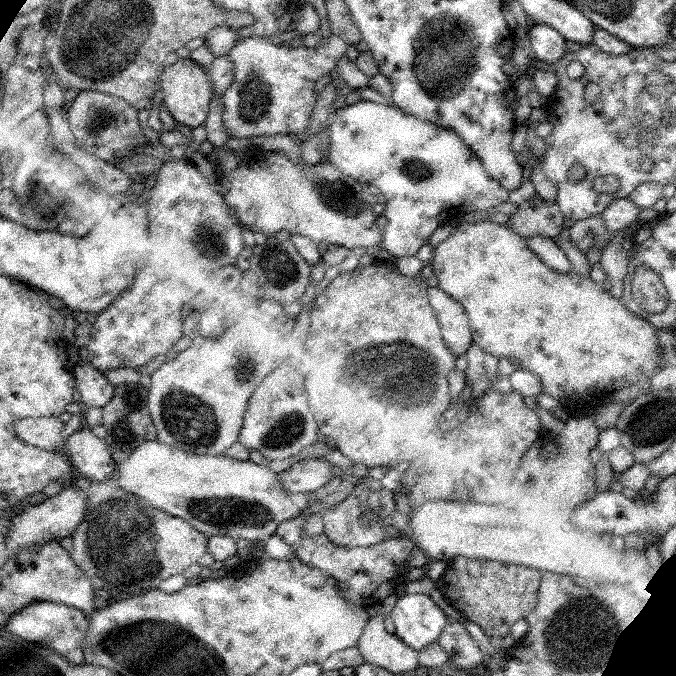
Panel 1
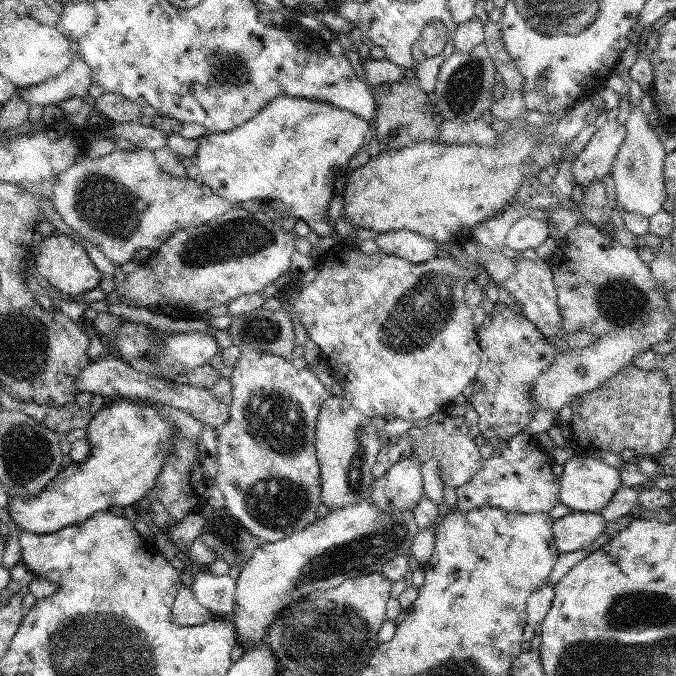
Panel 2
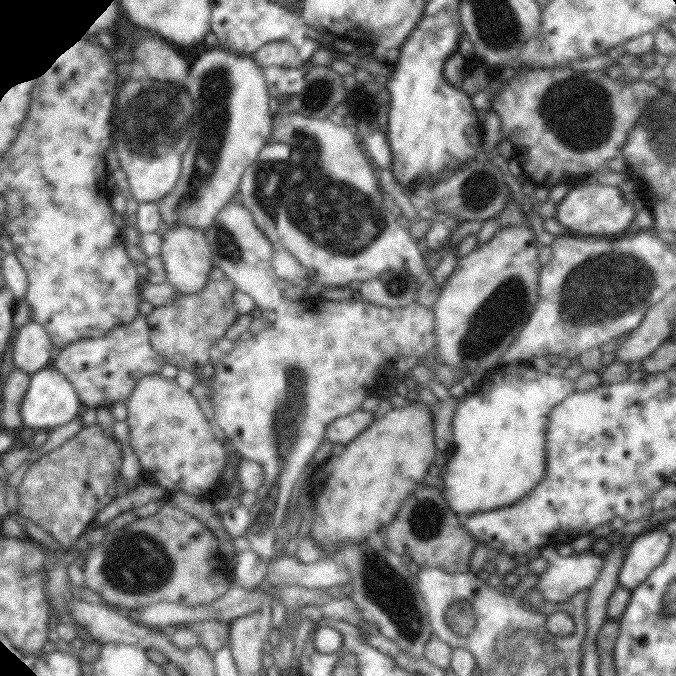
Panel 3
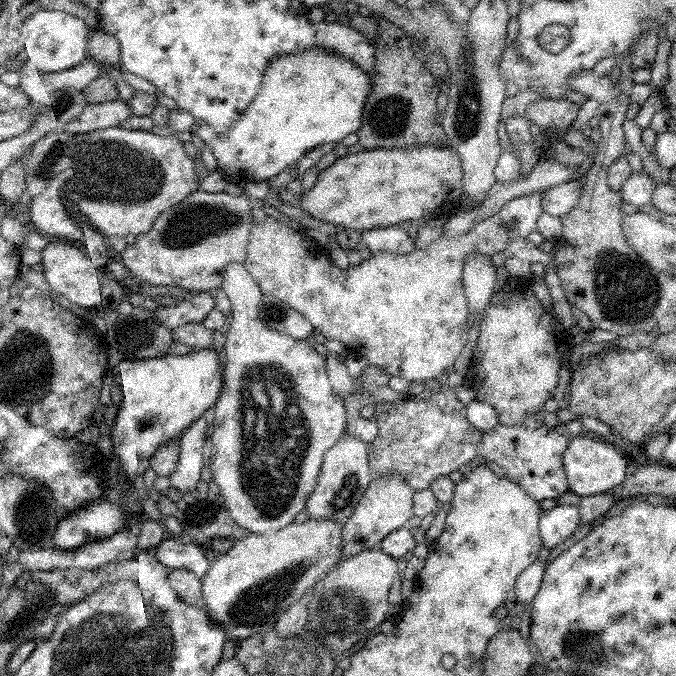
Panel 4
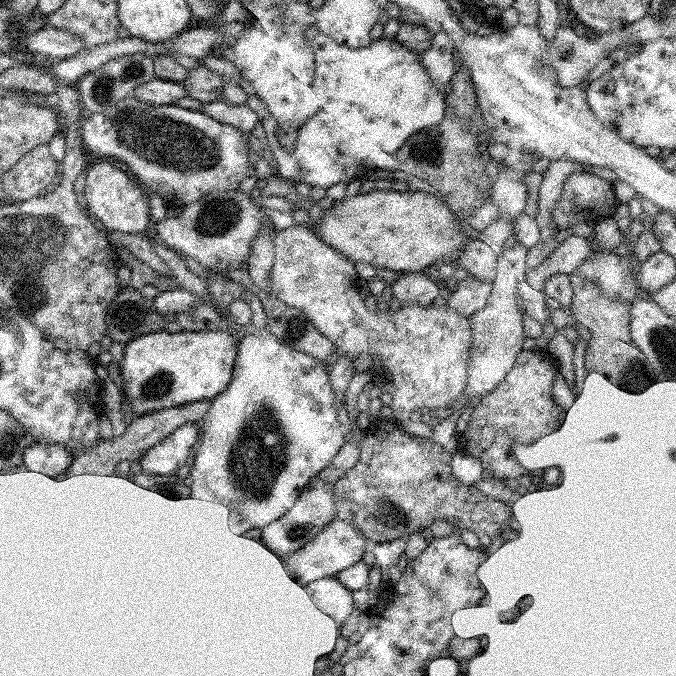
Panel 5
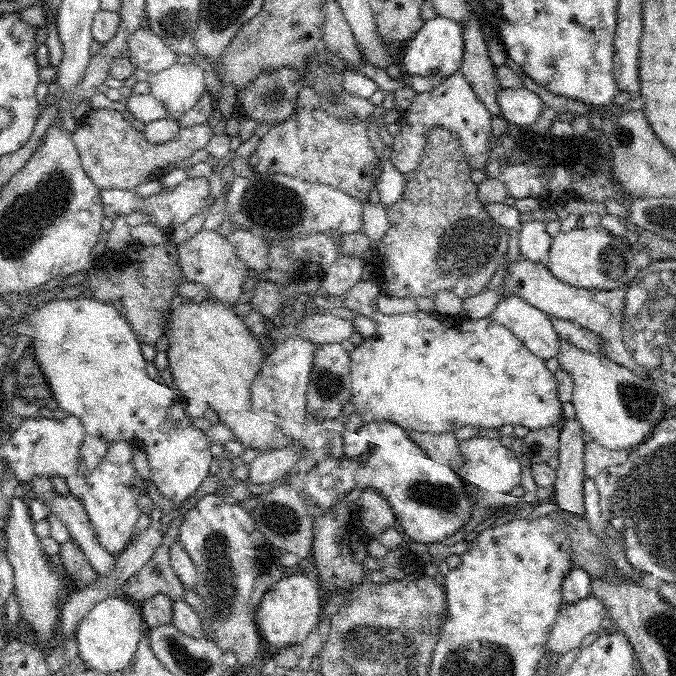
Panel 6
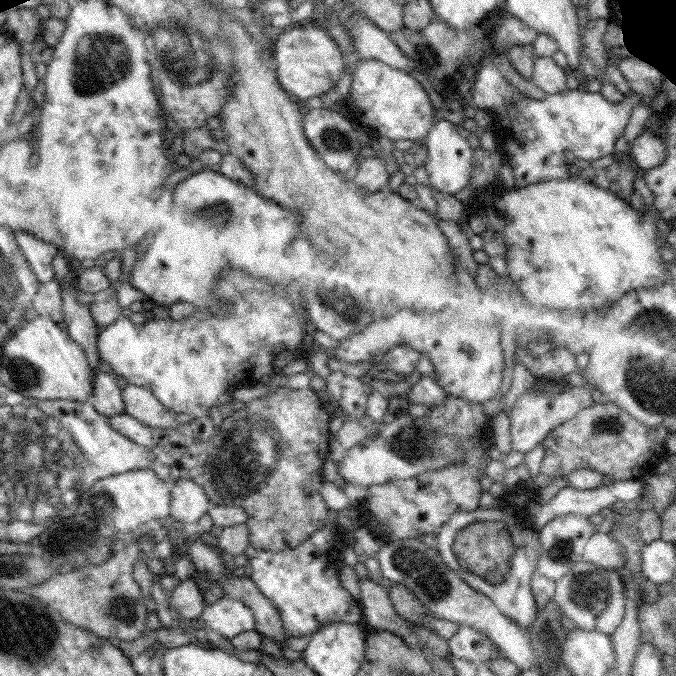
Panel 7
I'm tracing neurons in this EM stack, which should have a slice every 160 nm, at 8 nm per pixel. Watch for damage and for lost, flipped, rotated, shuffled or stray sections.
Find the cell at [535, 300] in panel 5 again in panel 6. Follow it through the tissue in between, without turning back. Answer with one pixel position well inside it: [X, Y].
[170, 209]

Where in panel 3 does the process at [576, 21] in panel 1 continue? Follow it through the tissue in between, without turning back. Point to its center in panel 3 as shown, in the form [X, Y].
[647, 551]

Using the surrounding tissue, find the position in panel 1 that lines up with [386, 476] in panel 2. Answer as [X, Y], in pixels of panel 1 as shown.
[282, 474]

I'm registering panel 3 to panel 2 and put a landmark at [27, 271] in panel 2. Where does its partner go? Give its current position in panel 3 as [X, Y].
[623, 177]

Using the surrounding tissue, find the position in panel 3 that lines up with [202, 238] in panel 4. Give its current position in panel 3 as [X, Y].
[494, 302]

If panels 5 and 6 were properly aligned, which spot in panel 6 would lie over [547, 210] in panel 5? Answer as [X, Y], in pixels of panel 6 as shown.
[135, 176]

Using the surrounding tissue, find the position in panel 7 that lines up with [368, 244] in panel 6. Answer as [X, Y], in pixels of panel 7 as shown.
[338, 440]

